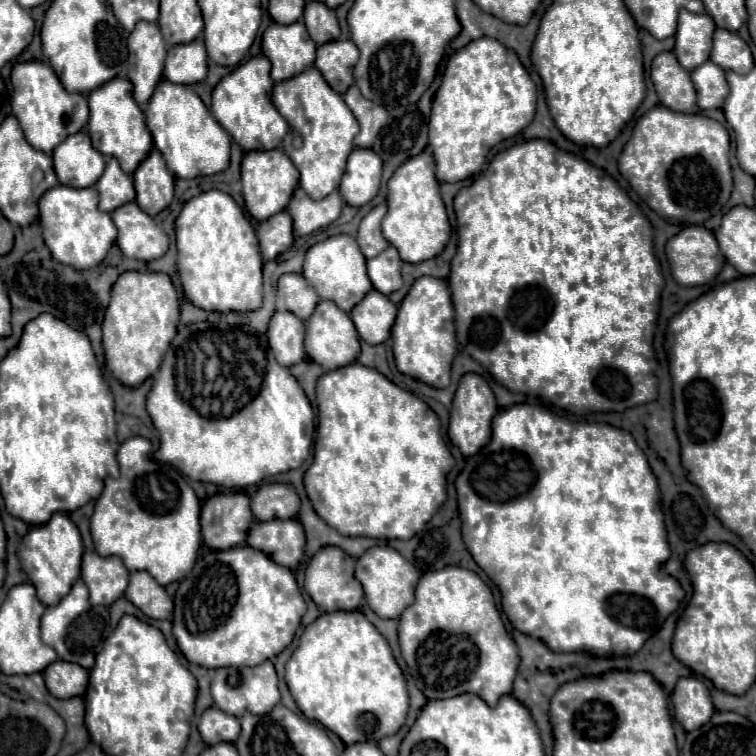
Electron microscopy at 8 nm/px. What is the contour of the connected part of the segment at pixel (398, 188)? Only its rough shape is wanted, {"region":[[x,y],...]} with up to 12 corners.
{"region":[[432,154],[388,180],[384,238],[404,262],[438,256],[450,222]]}

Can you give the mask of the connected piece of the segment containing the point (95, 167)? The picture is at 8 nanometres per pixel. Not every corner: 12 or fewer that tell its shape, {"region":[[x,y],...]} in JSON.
{"region":[[86,130],[52,158],[60,184],[94,186],[106,166]]}

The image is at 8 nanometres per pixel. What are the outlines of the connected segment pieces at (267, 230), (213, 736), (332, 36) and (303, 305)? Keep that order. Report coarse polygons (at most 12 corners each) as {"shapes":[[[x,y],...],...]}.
{"shapes":[[[274,214],[258,224],[260,254],[274,260],[292,238],[292,216]],[[212,706],[202,714],[198,730],[206,744],[234,744],[238,718]],[[308,2],[304,22],[316,44],[340,36],[336,14],[322,2]],[[284,274],[278,280],[282,306],[308,320],[318,294],[302,274]]]}

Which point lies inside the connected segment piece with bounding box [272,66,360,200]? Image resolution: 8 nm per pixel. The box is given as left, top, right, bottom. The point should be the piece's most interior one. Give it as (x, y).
(323, 128)

